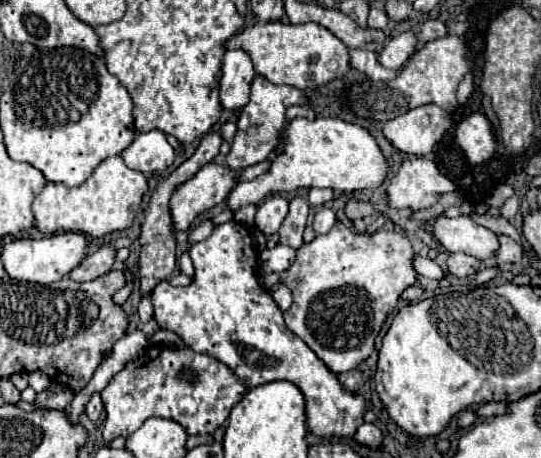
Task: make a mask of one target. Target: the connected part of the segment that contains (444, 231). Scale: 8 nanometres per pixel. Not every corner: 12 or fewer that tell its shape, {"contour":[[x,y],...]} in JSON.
{"contour":[[435,216],[433,238],[447,252],[485,260],[499,248],[495,232],[469,216]]}

